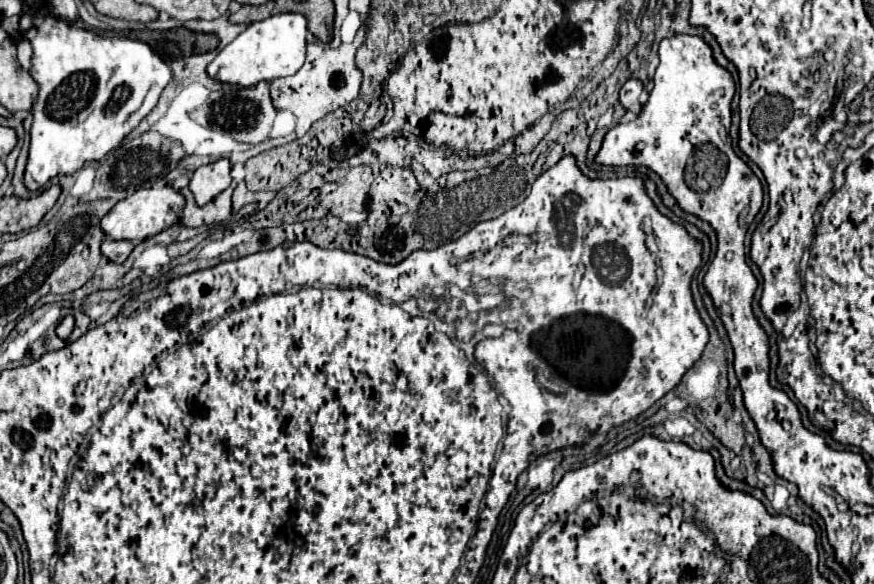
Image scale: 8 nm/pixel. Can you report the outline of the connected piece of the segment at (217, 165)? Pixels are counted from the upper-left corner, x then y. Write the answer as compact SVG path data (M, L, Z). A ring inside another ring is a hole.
M218 159L218 161L202 165L194 171L194 177L190 181L190 189L196 197L196 203L206 205L208 201L212 201L212 197L216 197L218 193L228 189L230 181L232 181L230 161Z

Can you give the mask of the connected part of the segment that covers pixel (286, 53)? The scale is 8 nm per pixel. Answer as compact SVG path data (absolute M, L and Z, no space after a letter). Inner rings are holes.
M280 13L264 21L250 23L232 43L228 43L214 61L206 67L206 73L220 83L232 83L240 87L252 87L258 81L272 81L278 77L294 75L306 57L306 19L300 13Z

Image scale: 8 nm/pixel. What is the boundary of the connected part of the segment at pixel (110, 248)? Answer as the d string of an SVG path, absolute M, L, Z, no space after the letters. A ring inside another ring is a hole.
M104 239L104 243L102 243L102 255L114 263L124 263L126 257L132 253L132 249L134 249L134 243L126 241L126 239L122 239L122 241Z

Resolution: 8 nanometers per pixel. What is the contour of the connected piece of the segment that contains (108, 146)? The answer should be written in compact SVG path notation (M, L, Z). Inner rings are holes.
M50 13L24 15L20 19L20 33L34 49L30 75L40 87L38 97L32 103L30 153L24 169L24 185L30 191L38 191L58 175L72 175L84 165L84 161L100 161L106 153L116 149L156 107L160 93L172 81L170 67L142 41L100 37L68 21L56 19Z

